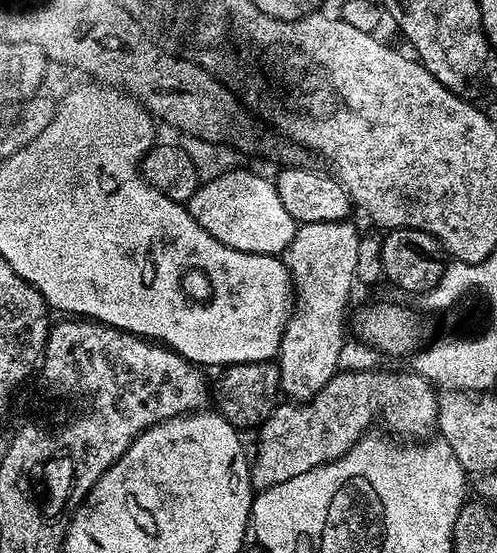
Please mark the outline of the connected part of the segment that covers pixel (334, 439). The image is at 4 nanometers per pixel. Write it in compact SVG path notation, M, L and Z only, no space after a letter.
M384 368L341 370L316 397L308 402L298 404L289 400L279 404L273 409L273 415L259 428L262 442L257 446L257 458L255 454L251 462L254 491L269 490L272 486L283 484L287 480L295 480L295 476L303 476L303 472L311 472L311 468L319 468L323 464L342 458L358 440L370 433L369 425L373 421L382 422L390 430L388 431L390 435L399 434L407 437L404 438L407 440L428 439L432 435L429 433L437 430L439 394L429 379L416 372L408 373L392 374Z

